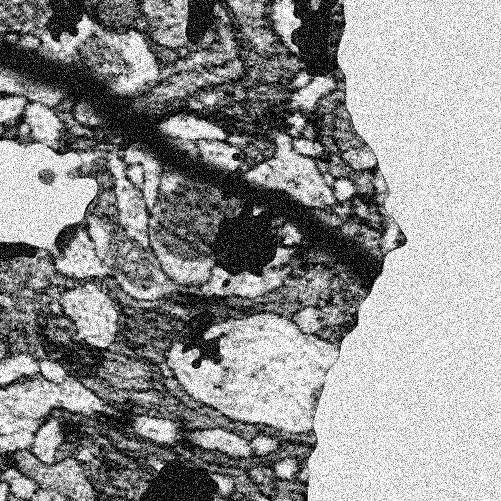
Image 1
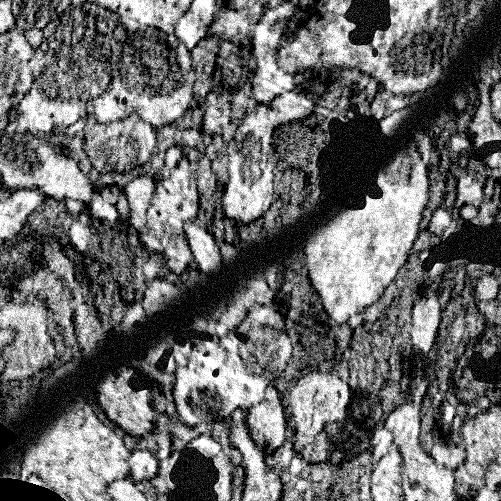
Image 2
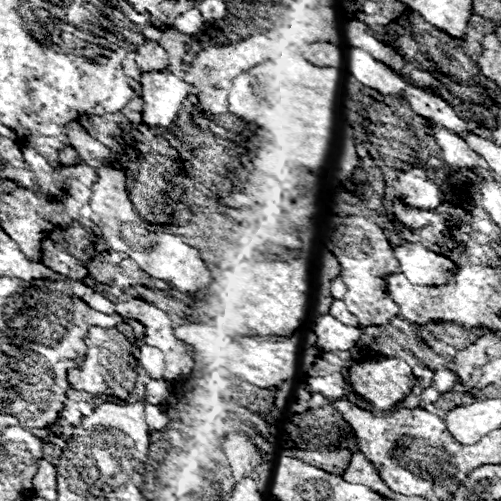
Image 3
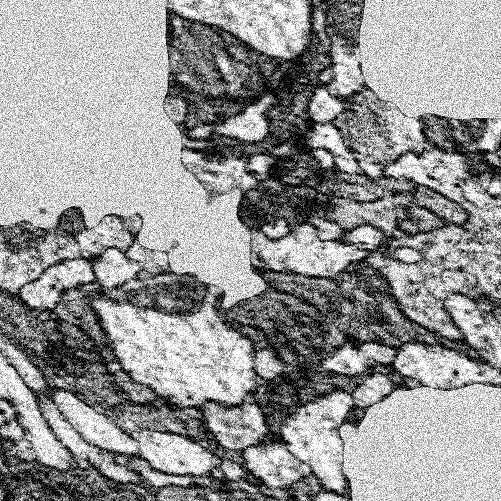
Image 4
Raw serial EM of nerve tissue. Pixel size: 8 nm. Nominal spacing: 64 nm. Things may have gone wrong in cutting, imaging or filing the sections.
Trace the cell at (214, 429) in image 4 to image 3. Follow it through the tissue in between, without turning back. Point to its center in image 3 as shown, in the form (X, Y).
(324, 53)

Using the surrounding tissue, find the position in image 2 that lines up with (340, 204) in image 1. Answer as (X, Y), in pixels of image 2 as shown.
(187, 163)

